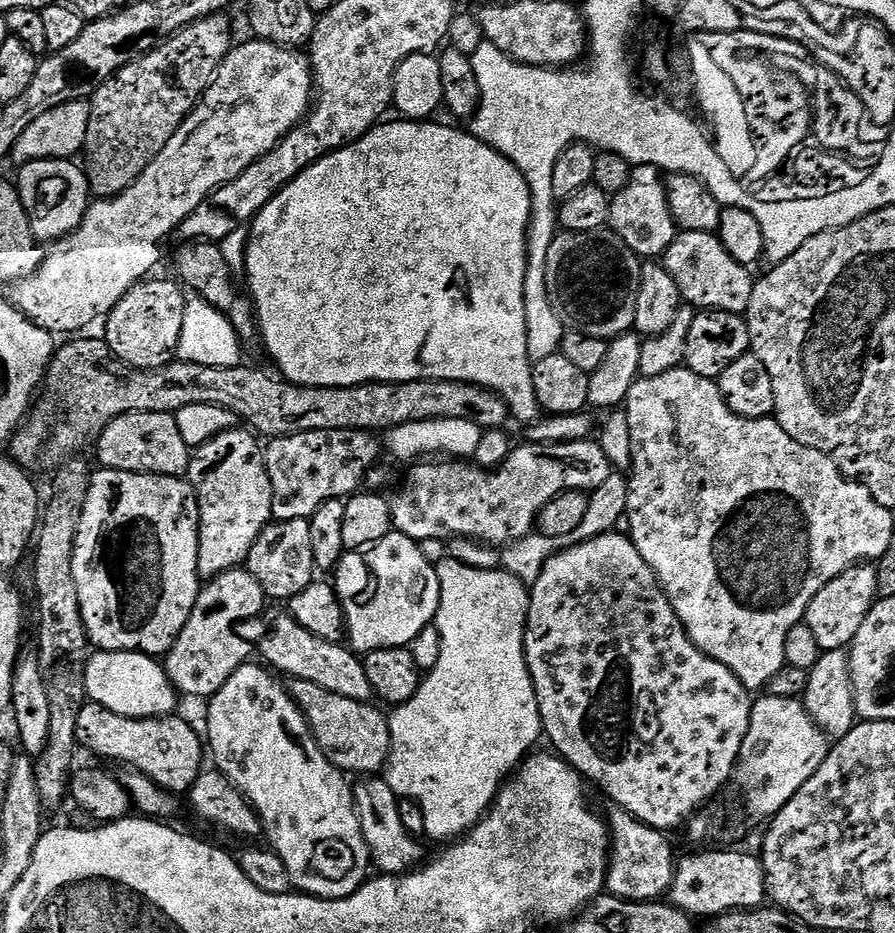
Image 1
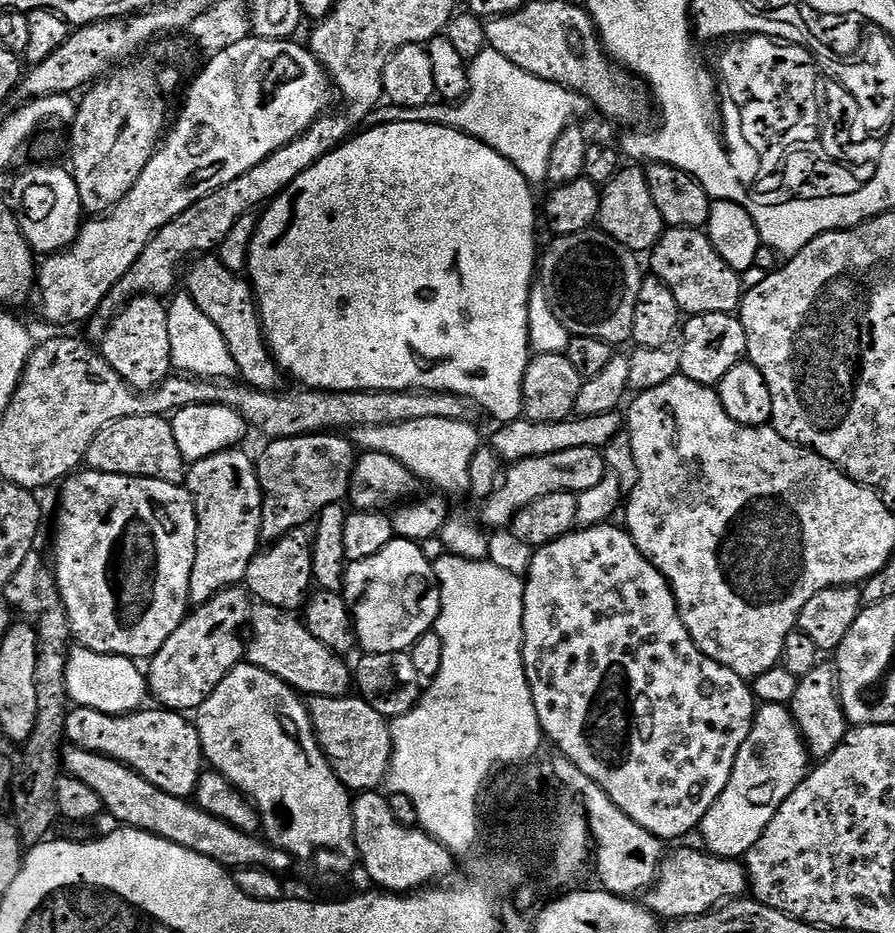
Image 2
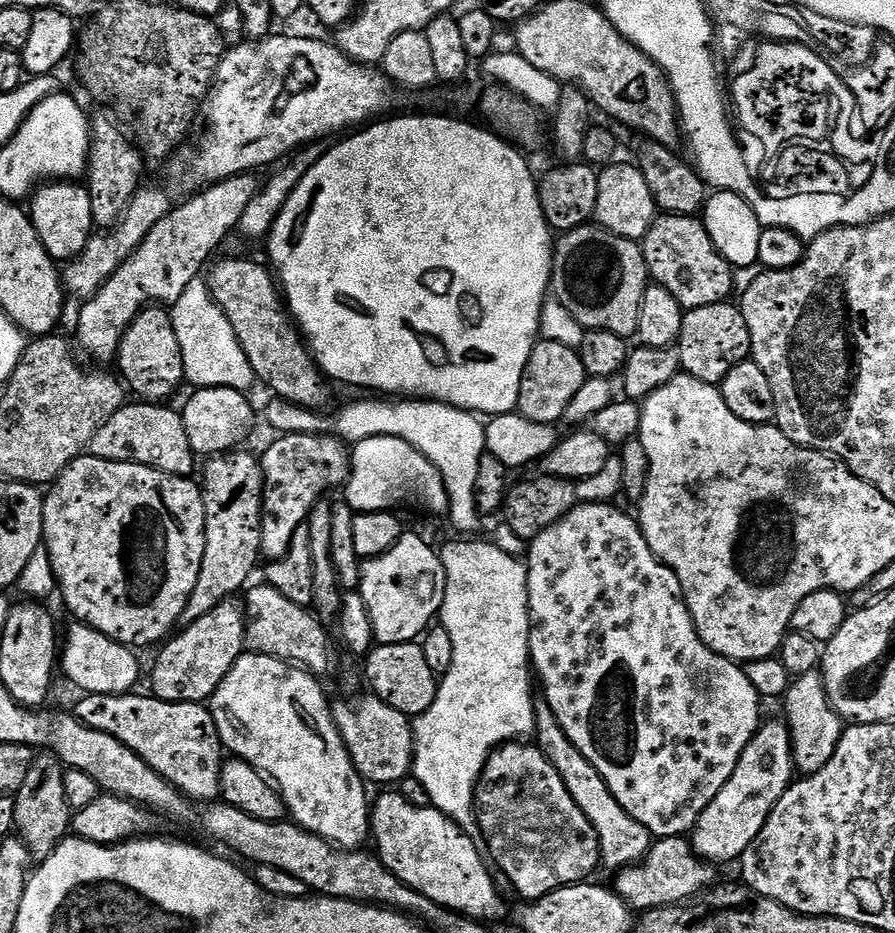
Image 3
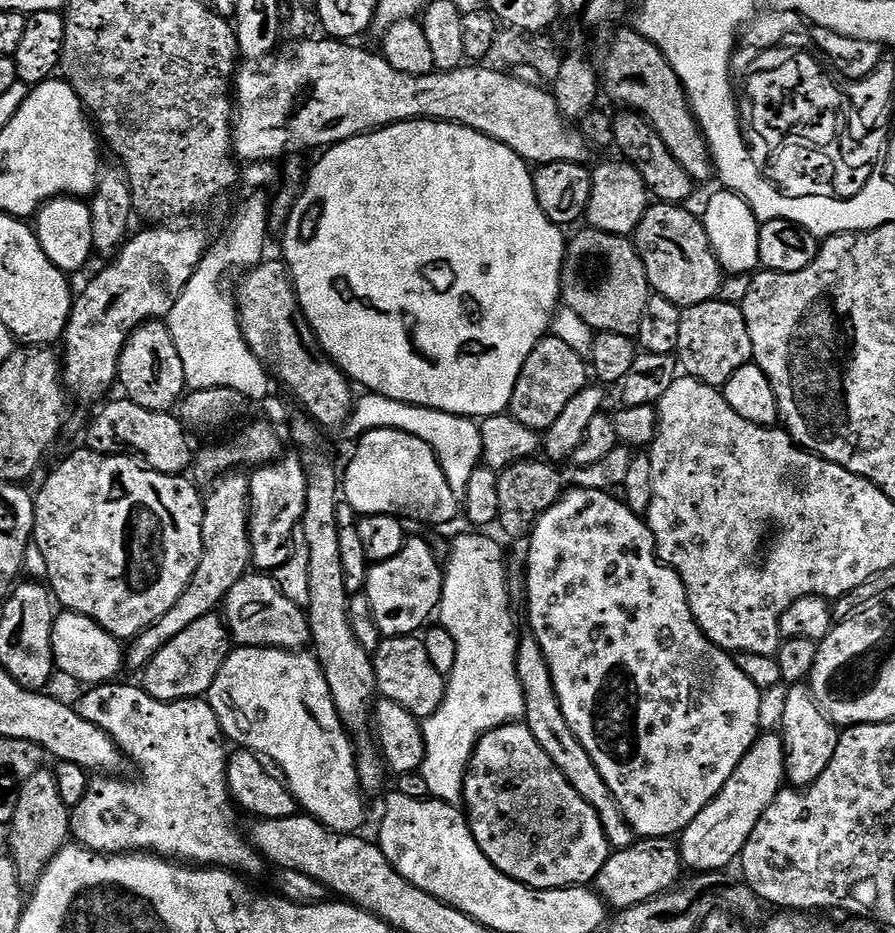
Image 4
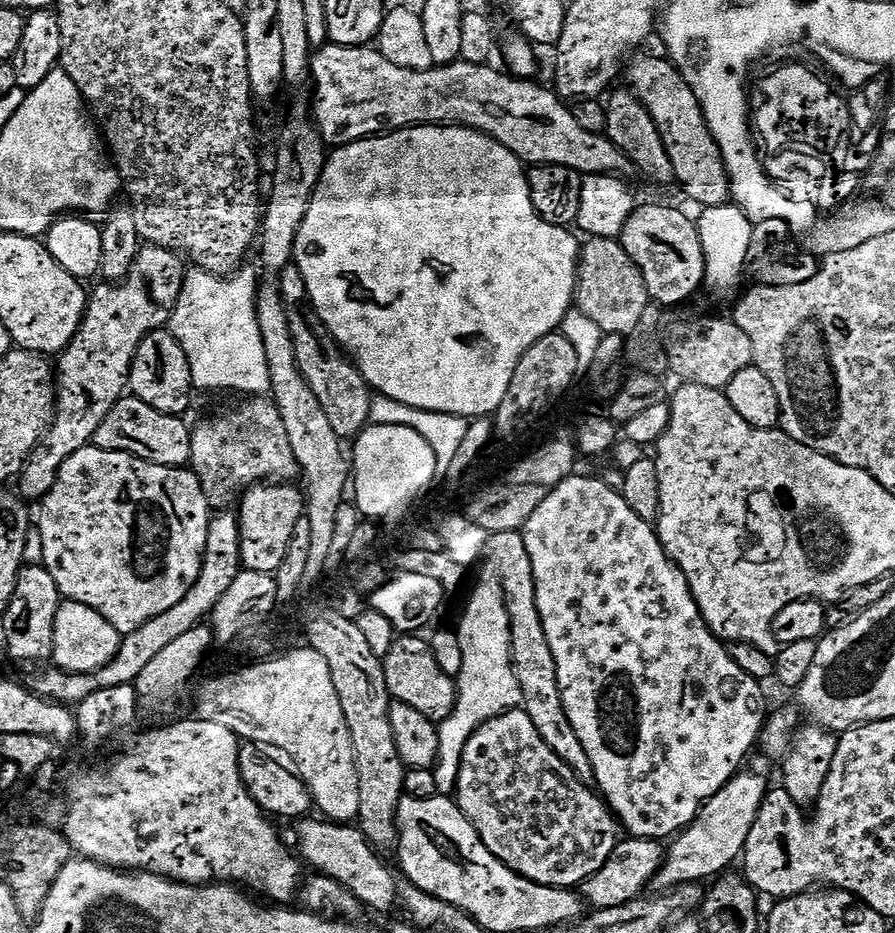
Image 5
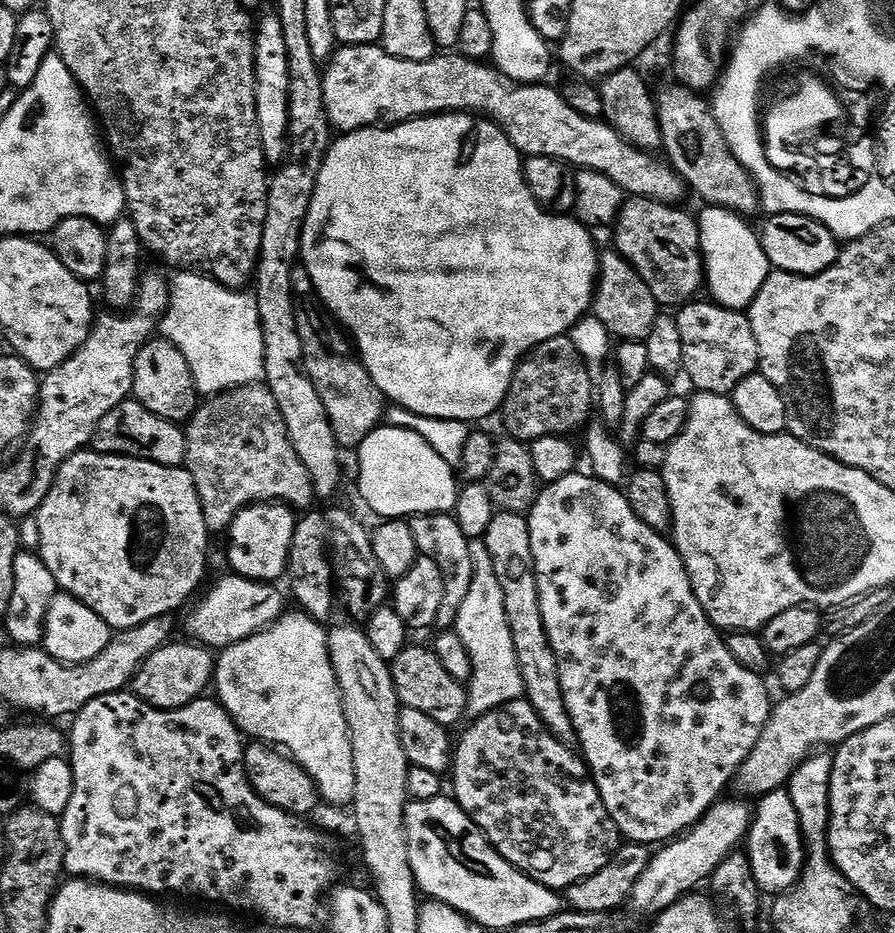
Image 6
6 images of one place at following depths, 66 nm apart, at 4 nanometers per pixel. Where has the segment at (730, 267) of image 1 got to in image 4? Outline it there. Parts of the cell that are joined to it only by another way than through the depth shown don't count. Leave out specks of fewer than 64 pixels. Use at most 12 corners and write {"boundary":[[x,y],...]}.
{"boundary":[[653,203],[634,233],[649,289],[682,310],[721,295],[703,219]]}

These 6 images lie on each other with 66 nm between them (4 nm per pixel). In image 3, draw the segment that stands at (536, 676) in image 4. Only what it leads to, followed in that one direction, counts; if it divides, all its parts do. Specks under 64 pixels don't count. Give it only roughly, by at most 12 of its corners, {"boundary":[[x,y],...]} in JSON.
{"boundary":[[536,700],[535,743],[590,818],[603,867],[643,861],[654,837]]}

